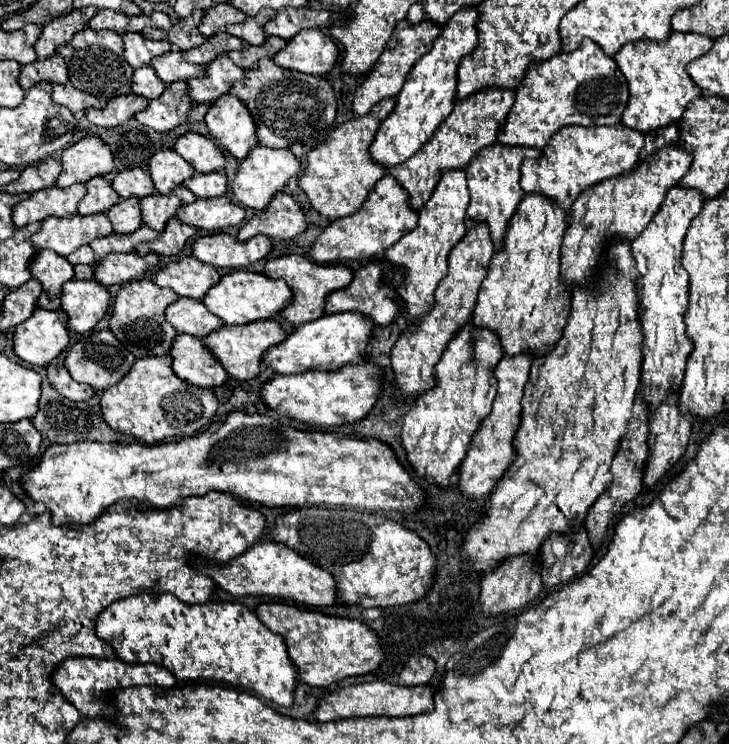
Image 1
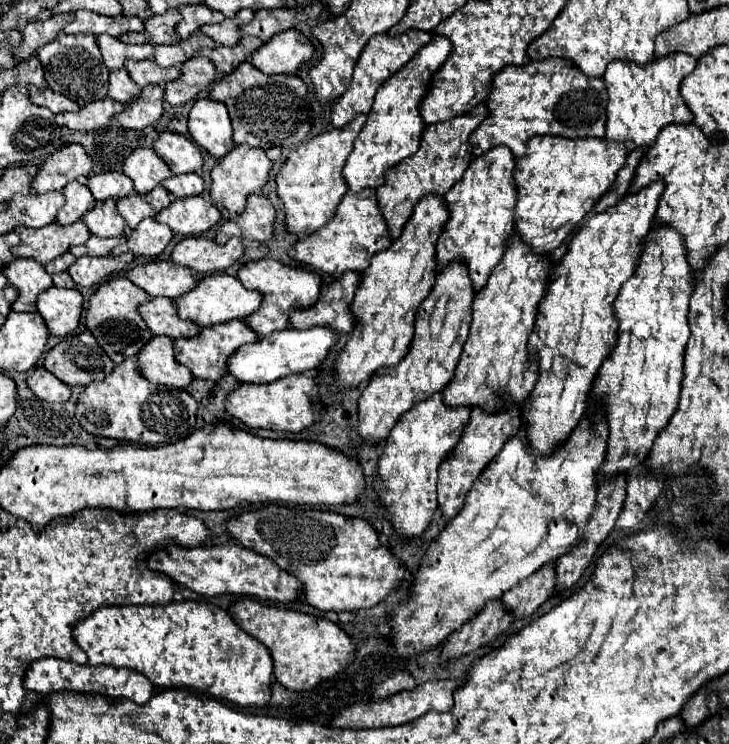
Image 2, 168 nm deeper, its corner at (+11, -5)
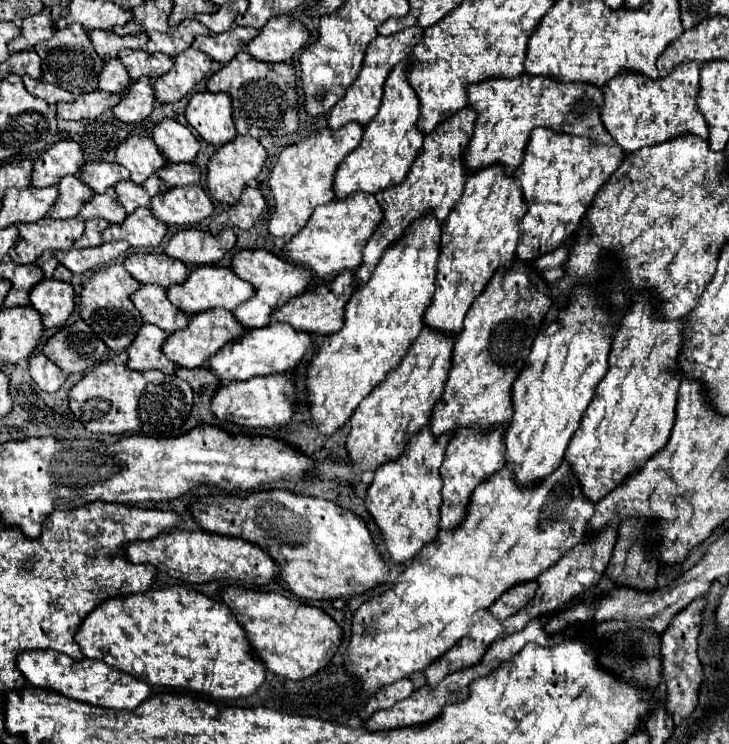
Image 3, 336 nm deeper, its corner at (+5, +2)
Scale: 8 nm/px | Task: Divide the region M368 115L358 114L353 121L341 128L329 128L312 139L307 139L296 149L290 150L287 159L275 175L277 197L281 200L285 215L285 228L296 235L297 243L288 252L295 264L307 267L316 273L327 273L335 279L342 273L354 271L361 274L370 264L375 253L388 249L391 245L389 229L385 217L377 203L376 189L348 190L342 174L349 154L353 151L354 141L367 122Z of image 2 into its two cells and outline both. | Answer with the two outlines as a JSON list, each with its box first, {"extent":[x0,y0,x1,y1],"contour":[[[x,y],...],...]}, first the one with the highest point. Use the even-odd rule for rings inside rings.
[{"extent":[275,114,368,238],"contour":[[[358,114],[353,121],[341,128],[329,128],[312,139],[307,139],[296,149],[290,150],[287,159],[275,175],[277,197],[281,200],[288,233],[302,238],[329,223],[335,209],[348,188],[342,174],[354,141],[367,122],[368,115]]]},{"extent":[288,189,389,279],"contour":[[[362,189],[358,192],[348,190],[337,205],[333,219],[314,233],[298,238],[288,256],[297,265],[318,274],[327,273],[335,279],[348,271],[361,274],[375,253],[389,248],[389,234],[385,217],[377,203],[376,189]]]}]

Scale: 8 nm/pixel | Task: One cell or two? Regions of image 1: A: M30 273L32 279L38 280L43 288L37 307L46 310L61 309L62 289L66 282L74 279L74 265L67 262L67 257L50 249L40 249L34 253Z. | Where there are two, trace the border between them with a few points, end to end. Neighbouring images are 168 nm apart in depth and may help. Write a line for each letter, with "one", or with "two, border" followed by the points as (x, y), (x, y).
A: one

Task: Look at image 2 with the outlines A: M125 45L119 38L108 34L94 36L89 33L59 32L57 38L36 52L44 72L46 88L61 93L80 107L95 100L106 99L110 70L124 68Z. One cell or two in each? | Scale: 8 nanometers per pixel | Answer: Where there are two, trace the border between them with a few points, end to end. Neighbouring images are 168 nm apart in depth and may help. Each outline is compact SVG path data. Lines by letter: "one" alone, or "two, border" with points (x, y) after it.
A: two, border (96, 36), (95, 40), (100, 57), (110, 69)

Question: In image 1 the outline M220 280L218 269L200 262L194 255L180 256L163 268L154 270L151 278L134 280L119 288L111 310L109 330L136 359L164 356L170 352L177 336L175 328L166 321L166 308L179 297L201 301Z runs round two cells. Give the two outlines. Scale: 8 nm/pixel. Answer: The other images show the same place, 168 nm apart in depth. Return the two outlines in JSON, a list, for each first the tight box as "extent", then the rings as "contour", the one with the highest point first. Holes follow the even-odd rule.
[{"extent":[150,255,220,300],"contour":[[[183,255],[163,268],[154,270],[150,278],[159,286],[170,288],[179,297],[202,300],[210,288],[220,282],[218,269],[197,260],[194,255]]]},{"extent":[109,278,179,358],"contour":[[[150,278],[134,280],[123,284],[115,296],[110,315],[109,330],[117,340],[139,358],[164,356],[170,352],[177,333],[172,324],[166,321],[165,310],[179,298],[170,288],[155,284]]]}]

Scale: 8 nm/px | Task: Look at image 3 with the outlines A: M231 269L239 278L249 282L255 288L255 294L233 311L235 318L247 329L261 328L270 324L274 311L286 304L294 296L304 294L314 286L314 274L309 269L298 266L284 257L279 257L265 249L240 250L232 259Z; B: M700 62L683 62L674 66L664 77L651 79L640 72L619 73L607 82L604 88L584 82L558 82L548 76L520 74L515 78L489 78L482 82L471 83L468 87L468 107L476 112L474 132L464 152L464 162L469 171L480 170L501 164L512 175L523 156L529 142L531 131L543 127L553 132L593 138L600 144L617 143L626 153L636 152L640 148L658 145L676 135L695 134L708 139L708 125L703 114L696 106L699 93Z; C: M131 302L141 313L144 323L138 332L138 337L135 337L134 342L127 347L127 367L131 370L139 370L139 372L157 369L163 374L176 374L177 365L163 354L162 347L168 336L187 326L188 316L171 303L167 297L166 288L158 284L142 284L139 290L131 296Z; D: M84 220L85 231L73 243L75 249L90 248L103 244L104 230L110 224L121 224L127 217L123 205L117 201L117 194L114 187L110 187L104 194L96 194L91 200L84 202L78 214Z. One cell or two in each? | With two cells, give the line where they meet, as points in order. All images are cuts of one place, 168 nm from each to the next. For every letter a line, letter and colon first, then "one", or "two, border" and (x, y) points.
A: one
B: two, border (604, 88), (600, 120), (615, 142)
C: two, border (144, 323), (148, 322), (158, 325), (170, 334)
D: two, border (84, 221), (92, 217), (101, 217), (110, 223)

